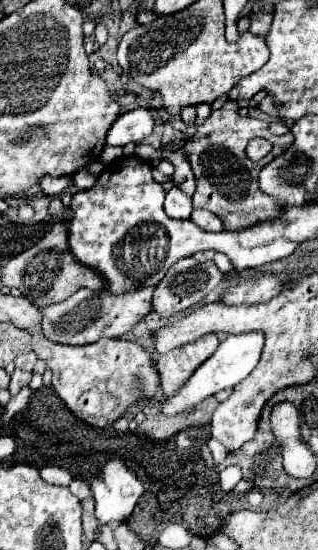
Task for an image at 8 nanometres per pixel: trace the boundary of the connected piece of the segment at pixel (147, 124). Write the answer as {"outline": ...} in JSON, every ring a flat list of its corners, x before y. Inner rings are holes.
{"outline":[[138,106,126,114,122,114,112,128,108,130,106,144,108,146,124,146,128,142,140,144,154,128,152,112,146,106]]}

